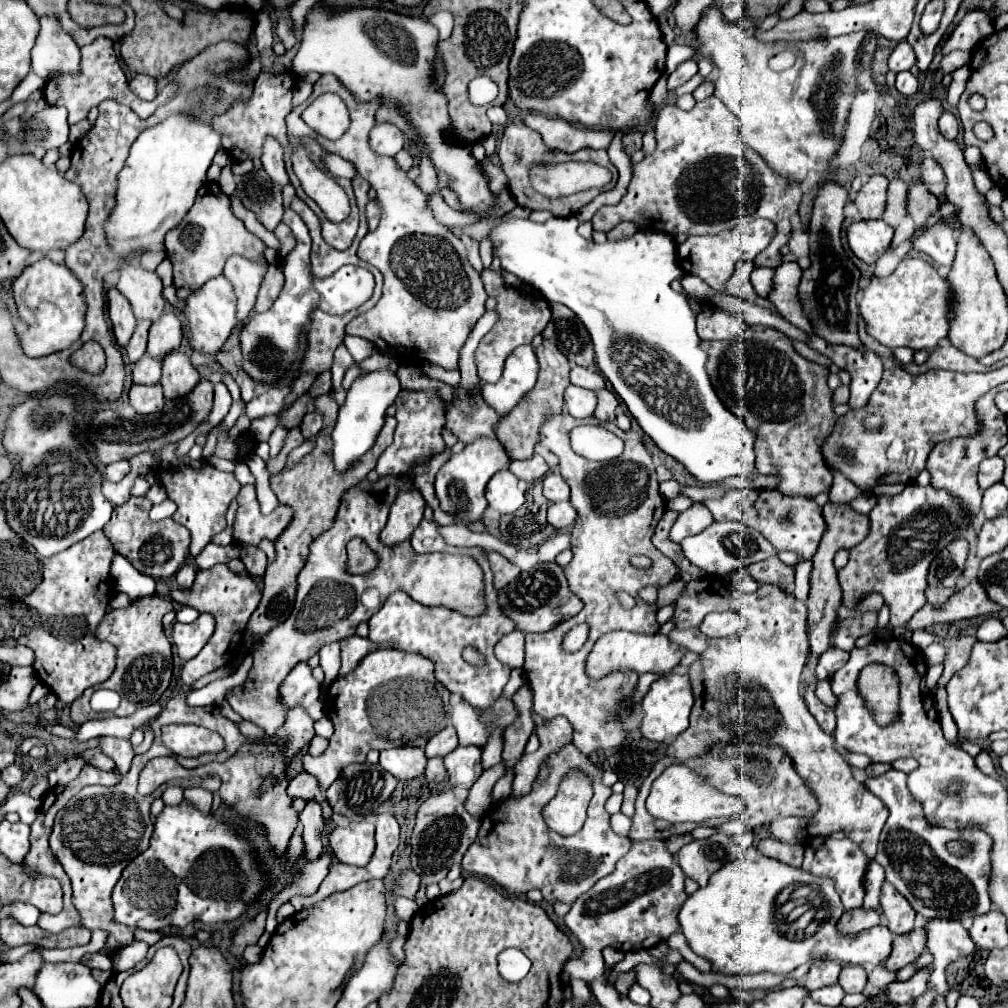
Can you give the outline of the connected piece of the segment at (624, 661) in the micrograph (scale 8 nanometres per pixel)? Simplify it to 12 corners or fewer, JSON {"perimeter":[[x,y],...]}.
{"perimeter":[[603,634],[585,660],[593,680],[617,670],[667,674],[687,650],[663,634]]}

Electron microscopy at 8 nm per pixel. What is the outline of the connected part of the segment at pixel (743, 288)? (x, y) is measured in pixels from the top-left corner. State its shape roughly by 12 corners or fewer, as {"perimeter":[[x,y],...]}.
{"perimeter":[[739,260],[725,288],[733,296],[769,306],[767,298],[755,296],[751,280],[753,262]]}

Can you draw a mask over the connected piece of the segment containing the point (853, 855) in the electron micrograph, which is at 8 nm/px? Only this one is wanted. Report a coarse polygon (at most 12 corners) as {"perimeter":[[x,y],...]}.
{"perimeter":[[807,838],[803,872],[831,878],[845,912],[863,904],[865,854],[849,840]]}

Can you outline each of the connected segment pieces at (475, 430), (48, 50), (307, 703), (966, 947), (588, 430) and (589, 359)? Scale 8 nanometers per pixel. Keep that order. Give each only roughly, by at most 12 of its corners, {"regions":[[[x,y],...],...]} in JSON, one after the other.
{"regions":[[[481,394],[447,402],[445,426],[465,444],[495,438],[501,416]],[[41,18],[31,70],[79,74],[81,52],[53,18]],[[305,662],[279,686],[287,708],[305,708],[313,720],[325,714],[319,682]],[[955,920],[925,924],[935,956],[929,984],[949,990],[945,970],[975,952],[969,932]],[[577,426],[571,448],[587,460],[609,462],[623,440],[603,426]],[[563,304],[543,330],[579,366],[595,364],[591,336]]]}

